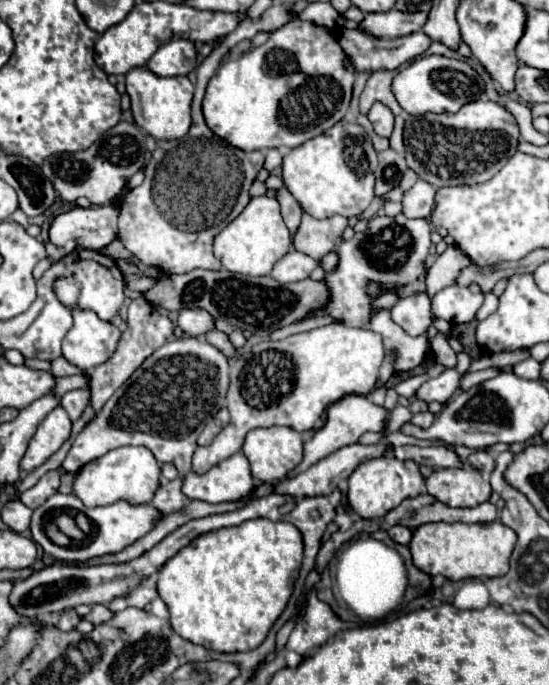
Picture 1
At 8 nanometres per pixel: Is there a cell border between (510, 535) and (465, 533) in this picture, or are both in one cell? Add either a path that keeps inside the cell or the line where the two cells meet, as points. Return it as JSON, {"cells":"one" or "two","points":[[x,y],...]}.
{"cells":"one","points":[[498,541],[483,532]]}

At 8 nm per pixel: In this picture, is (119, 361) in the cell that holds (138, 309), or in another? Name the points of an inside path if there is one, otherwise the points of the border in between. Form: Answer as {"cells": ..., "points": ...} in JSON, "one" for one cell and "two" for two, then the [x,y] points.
{"cells":"one","points":[[136,335]]}

